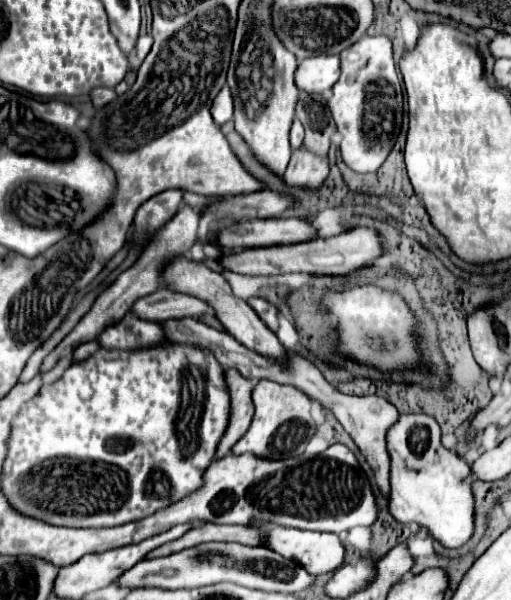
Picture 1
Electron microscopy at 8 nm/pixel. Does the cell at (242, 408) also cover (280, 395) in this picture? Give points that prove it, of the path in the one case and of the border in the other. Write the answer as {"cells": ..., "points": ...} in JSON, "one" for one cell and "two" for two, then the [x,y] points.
{"cells":"two","points":[[231,453],[232,446],[242,438],[250,427],[254,415],[251,397],[253,388]]}

